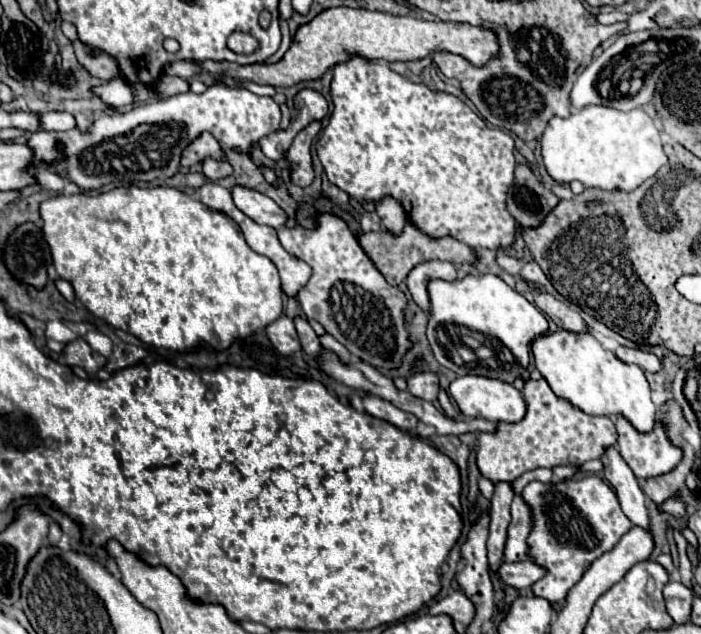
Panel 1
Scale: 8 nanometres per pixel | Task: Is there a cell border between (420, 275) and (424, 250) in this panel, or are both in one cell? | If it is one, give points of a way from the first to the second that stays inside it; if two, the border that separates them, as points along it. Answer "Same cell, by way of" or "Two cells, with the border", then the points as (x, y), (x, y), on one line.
Two cells, with the border (404, 282), (409, 272), (423, 262), (440, 260), (452, 262), (458, 267)

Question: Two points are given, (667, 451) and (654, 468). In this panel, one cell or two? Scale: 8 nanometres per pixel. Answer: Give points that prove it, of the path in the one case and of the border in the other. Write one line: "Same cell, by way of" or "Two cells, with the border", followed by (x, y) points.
Same cell, by way of (663, 461)

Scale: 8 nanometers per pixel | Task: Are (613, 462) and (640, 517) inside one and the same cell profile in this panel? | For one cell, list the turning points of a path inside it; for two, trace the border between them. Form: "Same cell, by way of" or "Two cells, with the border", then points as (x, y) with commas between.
Same cell, by way of (626, 486), (631, 506)

